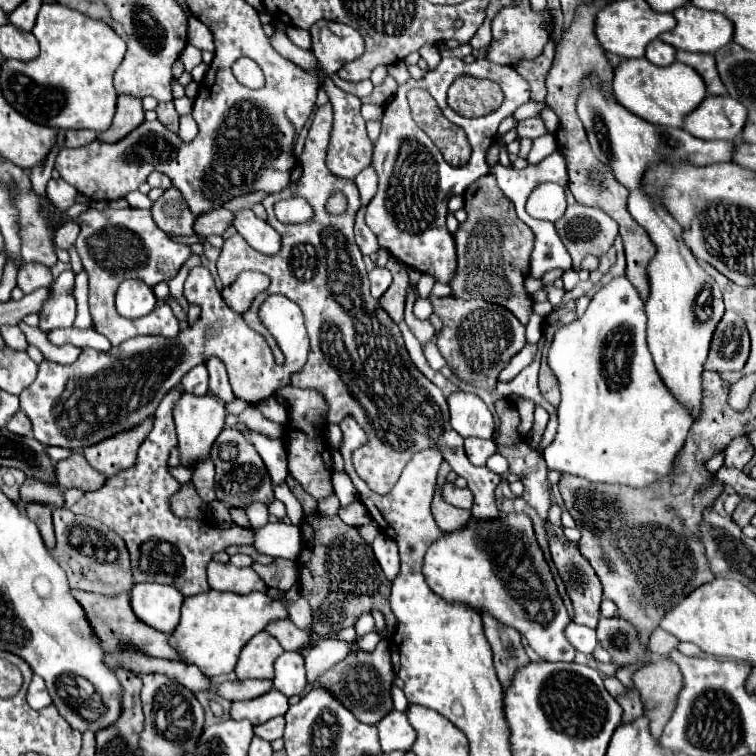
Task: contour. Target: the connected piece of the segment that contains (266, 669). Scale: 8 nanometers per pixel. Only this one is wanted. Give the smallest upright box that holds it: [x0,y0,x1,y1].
[235,632,283,680]

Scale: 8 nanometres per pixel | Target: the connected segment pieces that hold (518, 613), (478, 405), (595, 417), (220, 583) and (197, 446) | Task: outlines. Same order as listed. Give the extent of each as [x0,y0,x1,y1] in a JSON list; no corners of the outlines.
[[423,514,575,660],[447,390,495,438],[543,276,693,488],[207,562,269,594],[173,392,227,468]]

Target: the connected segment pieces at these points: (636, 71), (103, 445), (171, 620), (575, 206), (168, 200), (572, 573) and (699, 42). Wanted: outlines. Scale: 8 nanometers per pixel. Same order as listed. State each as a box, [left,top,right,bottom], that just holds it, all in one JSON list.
[[613,58,707,128],[83,416,153,476],[131,584,183,634],[555,188,617,270],[151,188,193,236],[547,536,603,628],[659,4,733,54]]

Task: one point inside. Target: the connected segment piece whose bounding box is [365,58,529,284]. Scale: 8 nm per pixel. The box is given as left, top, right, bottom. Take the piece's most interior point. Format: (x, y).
(407, 215)

